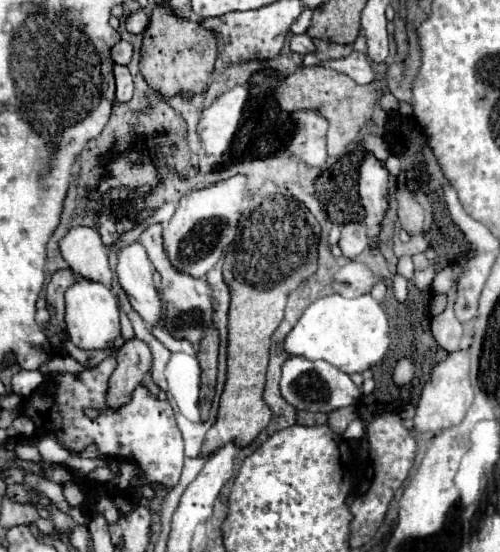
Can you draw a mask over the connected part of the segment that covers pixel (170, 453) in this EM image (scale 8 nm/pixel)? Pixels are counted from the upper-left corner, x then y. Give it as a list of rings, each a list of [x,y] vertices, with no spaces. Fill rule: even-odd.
[[[109,356],[101,364],[85,368],[79,374],[45,374],[43,384],[23,398],[21,414],[33,420],[37,432],[35,438],[55,436],[57,442],[69,452],[83,452],[87,446],[95,444],[99,458],[135,462],[147,480],[177,486],[183,468],[183,438],[169,400],[151,396],[147,386],[139,384],[135,394],[131,394],[131,402],[127,402],[123,410],[103,410],[103,402],[107,402],[107,382],[115,366],[115,356]],[[83,408],[95,408],[97,416],[87,418],[81,412]]]

